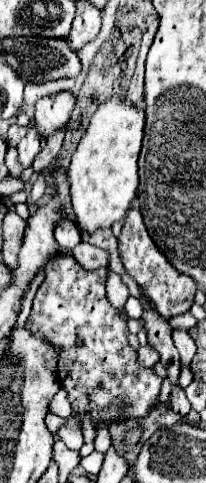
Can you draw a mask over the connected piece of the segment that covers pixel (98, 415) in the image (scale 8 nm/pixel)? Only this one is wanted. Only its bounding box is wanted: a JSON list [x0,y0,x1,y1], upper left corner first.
[26,254,162,420]

